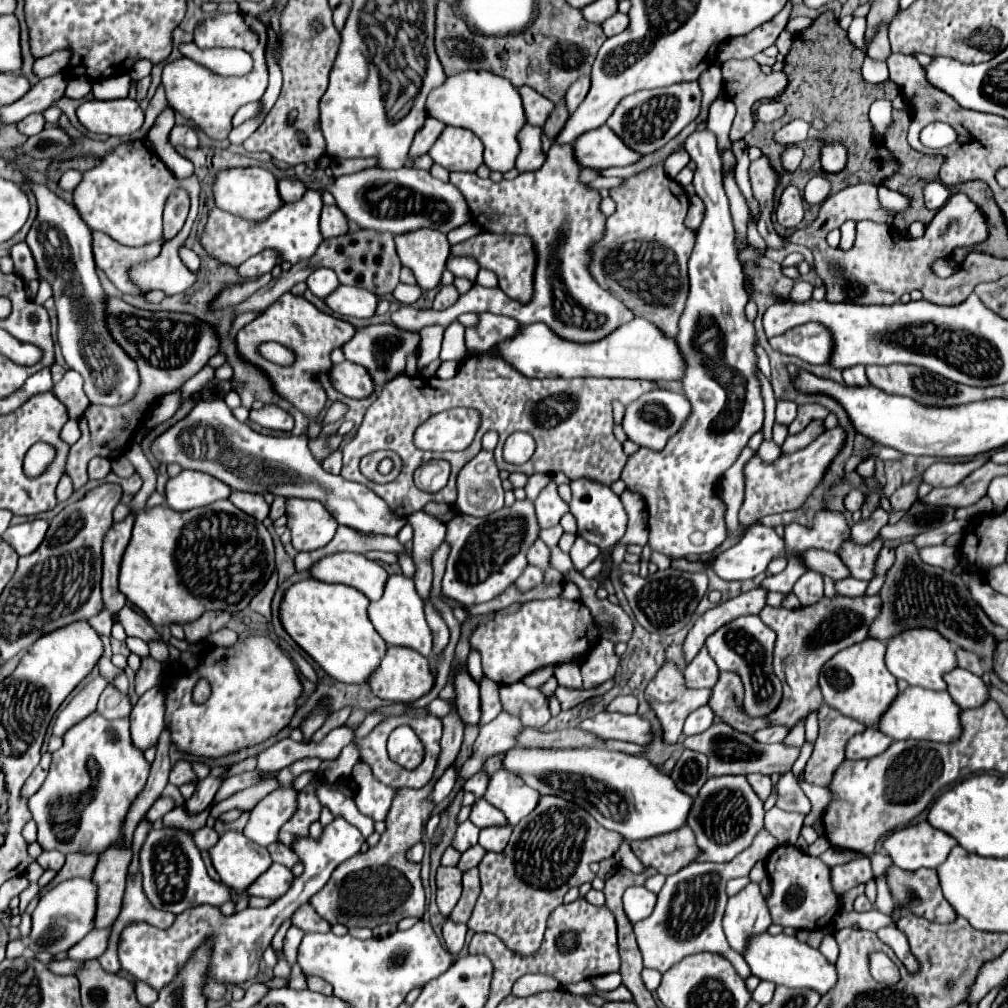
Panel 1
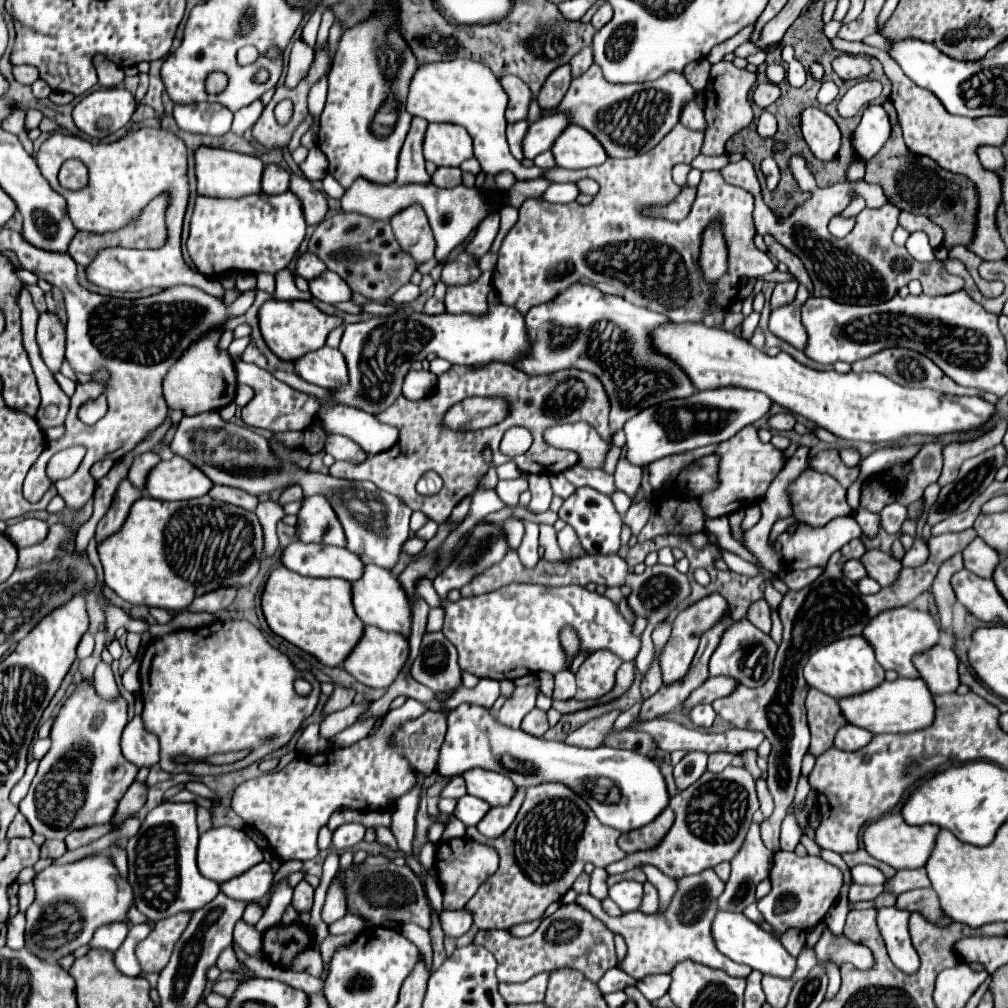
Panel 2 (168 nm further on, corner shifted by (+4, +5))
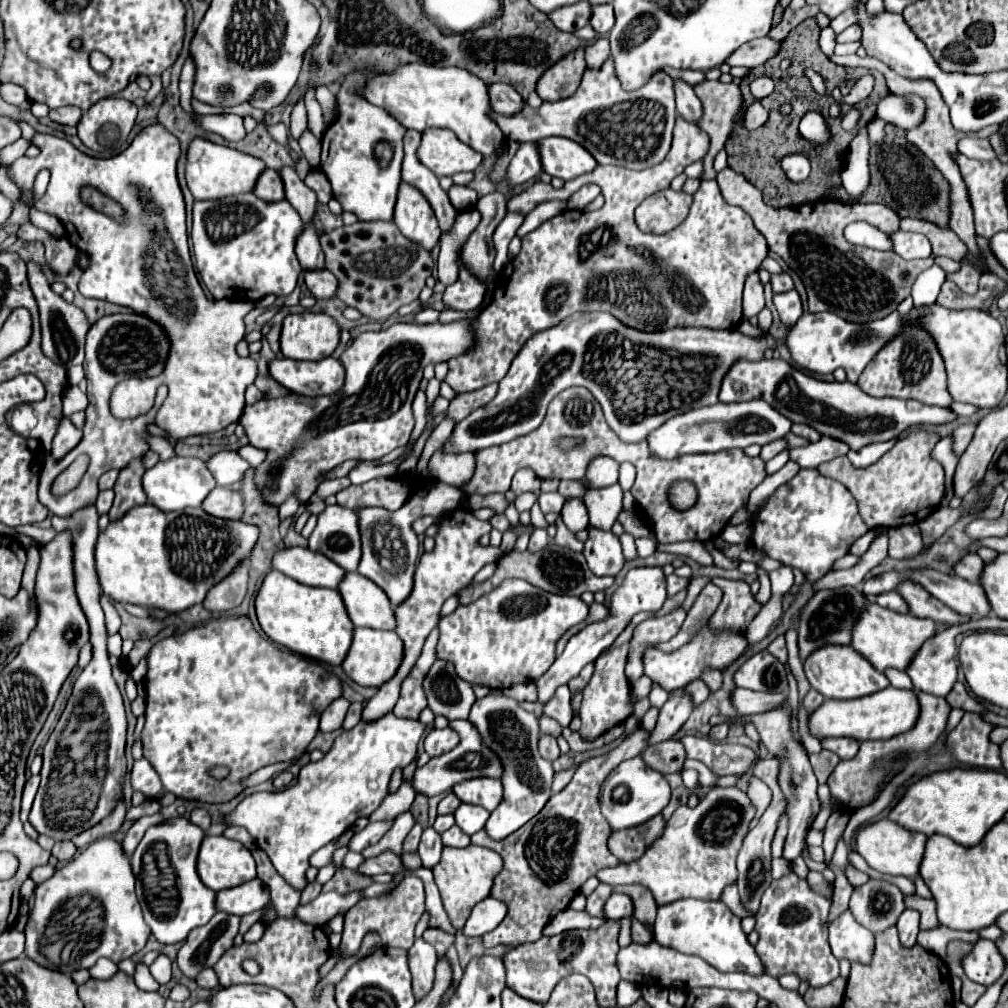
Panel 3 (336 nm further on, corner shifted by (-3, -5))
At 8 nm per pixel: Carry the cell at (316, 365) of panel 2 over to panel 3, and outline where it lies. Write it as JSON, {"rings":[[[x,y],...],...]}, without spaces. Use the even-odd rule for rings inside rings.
{"rings":[[[274,358],[268,364],[268,370],[278,384],[302,396],[330,396],[338,392],[344,382],[342,364],[336,358],[324,358],[318,362]]]}

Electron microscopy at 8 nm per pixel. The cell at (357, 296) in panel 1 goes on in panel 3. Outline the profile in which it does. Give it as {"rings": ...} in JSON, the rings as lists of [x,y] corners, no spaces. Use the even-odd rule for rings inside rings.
{"rings":[[[304,270],[304,282],[308,290],[314,294],[316,300],[328,300],[334,298],[334,290],[338,290],[338,280],[330,270]]]}

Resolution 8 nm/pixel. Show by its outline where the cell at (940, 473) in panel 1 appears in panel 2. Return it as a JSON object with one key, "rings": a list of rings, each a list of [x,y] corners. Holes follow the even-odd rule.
{"rings":[[[1001,422],[997,424],[991,432],[983,434],[981,438],[977,440],[971,440],[971,442],[953,442],[949,446],[943,448],[943,472],[939,476],[939,486],[945,486],[949,482],[953,482],[957,478],[957,472],[961,468],[961,464],[973,456],[979,456],[983,454],[985,450],[1001,444],[1001,438],[1005,434],[1005,428],[1007,424]]]}

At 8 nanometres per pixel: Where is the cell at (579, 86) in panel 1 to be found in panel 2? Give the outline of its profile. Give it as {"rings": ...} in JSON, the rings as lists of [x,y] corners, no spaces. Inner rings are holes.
{"rings":[[[583,48],[583,52],[579,52],[573,60],[571,60],[571,76],[577,78],[583,72],[587,72],[587,68],[593,64],[593,52],[591,48]]]}

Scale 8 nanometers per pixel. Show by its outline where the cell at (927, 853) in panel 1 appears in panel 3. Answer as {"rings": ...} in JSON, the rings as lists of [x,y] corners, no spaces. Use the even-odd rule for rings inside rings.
{"rings":[[[888,818],[870,822],[862,826],[856,832],[856,842],[854,850],[868,862],[870,868],[874,868],[880,874],[890,874],[890,876],[906,876],[906,878],[916,878],[918,876],[918,866],[922,862],[926,848],[926,836],[918,832],[910,832]]]}

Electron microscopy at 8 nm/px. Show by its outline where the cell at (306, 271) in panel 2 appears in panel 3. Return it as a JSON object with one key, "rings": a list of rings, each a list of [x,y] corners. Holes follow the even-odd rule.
{"rings":[[[312,222],[304,224],[302,232],[296,238],[296,256],[298,256],[300,266],[304,270],[324,268],[324,258],[322,258],[318,234],[316,234],[316,228],[314,228]]]}

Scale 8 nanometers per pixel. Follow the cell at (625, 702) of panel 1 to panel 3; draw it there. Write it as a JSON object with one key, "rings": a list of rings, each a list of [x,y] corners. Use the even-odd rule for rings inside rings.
{"rings":[[[574,768],[564,770],[564,772],[556,772],[556,776],[554,776],[554,786],[552,786],[554,794],[562,792],[562,790],[568,786],[568,782],[572,780],[572,774],[574,774]]]}

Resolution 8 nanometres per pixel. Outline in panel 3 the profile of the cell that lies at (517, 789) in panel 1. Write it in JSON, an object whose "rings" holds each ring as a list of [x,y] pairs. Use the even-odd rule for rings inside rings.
{"rings":[[[470,778],[452,786],[452,792],[466,804],[484,806],[492,812],[502,800],[502,786],[496,778]]]}

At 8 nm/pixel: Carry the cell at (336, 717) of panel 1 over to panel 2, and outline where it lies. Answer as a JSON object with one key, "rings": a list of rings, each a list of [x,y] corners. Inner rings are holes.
{"rings":[[[335,688],[333,694],[329,696],[329,700],[325,702],[325,708],[323,708],[323,714],[331,714],[335,710],[343,710],[347,708],[349,704],[353,704],[353,698],[355,698],[355,690],[353,688]]]}

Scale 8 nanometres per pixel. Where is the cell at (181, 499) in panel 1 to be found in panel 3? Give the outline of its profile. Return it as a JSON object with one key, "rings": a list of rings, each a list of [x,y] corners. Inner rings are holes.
{"rings":[[[174,456],[174,458],[162,460],[156,466],[152,466],[150,470],[146,470],[146,474],[142,478],[142,488],[144,488],[150,504],[160,508],[162,512],[174,512],[174,510],[182,510],[188,506],[200,506],[202,500],[206,498],[206,494],[210,494],[210,490],[216,488],[216,480],[210,474],[204,460]]]}

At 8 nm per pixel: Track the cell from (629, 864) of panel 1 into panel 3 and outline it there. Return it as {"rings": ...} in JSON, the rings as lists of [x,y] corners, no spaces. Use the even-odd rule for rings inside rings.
{"rings":[[[686,898],[672,902],[670,906],[660,906],[654,924],[654,938],[646,926],[642,926],[636,918],[632,918],[632,940],[638,944],[650,944],[652,940],[656,940],[658,944],[674,948],[682,954],[698,956],[722,972],[746,972],[756,976],[762,974],[762,962],[754,946],[742,932],[740,918],[736,918],[724,902]]]}

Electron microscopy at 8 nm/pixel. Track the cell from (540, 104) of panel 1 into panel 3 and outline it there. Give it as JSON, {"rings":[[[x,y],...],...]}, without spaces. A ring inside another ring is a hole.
{"rings":[[[490,84],[488,86],[488,98],[490,98],[490,106],[498,112],[498,114],[518,114],[518,110],[522,108],[522,96],[510,88],[510,84]]]}

